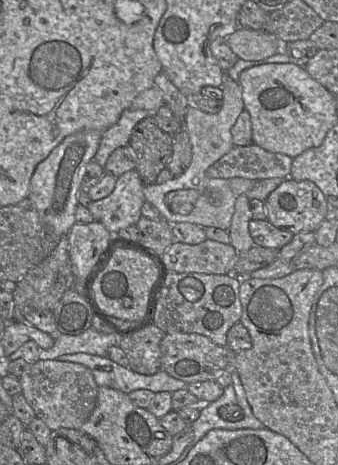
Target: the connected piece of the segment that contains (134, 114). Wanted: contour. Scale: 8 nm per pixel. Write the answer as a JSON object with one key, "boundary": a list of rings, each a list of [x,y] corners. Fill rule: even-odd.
{"boundary":[[[127,109],[117,123],[106,129],[101,136],[99,148],[92,160],[105,166],[110,154],[117,148],[129,144],[135,126],[146,117],[156,116],[156,111]]]}

